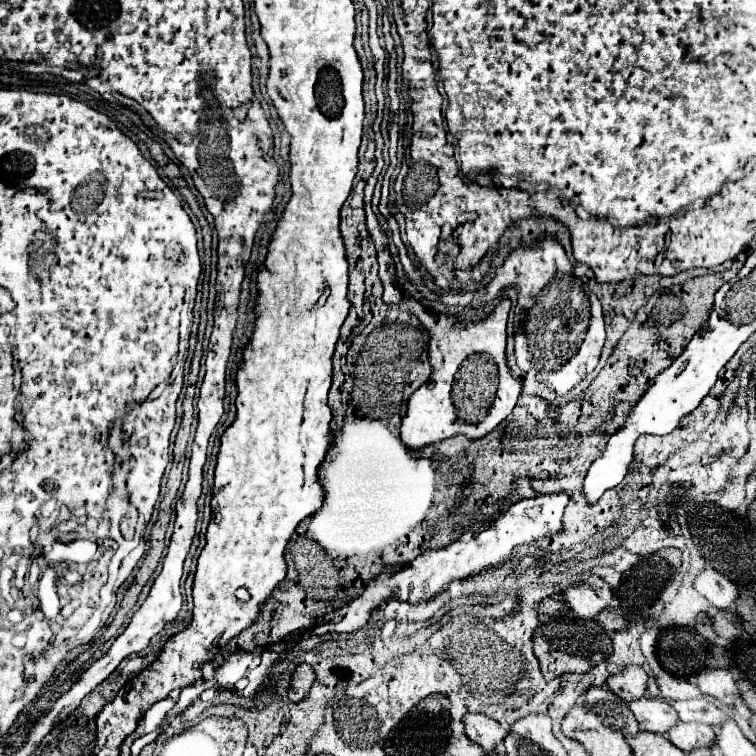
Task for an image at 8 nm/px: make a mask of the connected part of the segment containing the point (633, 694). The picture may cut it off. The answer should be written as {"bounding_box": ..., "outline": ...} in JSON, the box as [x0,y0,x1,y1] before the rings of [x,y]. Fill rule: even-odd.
{"bounding_box":[608,666,648,702],"outline":[[[630,666],[628,670],[624,670],[622,674],[616,674],[616,676],[610,676],[608,678],[608,688],[620,696],[622,700],[626,702],[634,702],[638,698],[644,698],[648,692],[646,692],[646,682],[648,682],[648,676],[646,672],[640,668],[640,666]]]}

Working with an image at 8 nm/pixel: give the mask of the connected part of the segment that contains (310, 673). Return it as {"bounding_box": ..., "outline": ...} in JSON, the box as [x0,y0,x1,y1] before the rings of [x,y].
{"bounding_box":[288,664,316,702],"outline":[[[300,664],[292,676],[292,684],[288,690],[288,698],[292,702],[300,702],[302,698],[306,698],[306,694],[310,692],[312,684],[316,680],[316,672],[312,670],[312,666],[308,664]]]}

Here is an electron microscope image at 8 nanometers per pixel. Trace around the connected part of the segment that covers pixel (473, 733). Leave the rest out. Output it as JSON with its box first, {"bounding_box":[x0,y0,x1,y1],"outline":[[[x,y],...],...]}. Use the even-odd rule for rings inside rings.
{"bounding_box":[464,714,508,750],"outline":[[[466,714],[464,726],[468,738],[480,744],[484,750],[494,750],[508,736],[508,732],[496,720],[490,720],[482,714]]]}

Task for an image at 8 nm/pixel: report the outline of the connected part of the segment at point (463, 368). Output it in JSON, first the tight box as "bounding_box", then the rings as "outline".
{"bounding_box":[400,298,522,452],"outline":[[[408,298],[408,310],[418,317],[430,333],[428,356],[432,376],[410,396],[408,412],[402,418],[400,436],[412,452],[418,452],[428,444],[446,440],[454,434],[462,434],[472,440],[490,434],[512,412],[522,390],[522,386],[510,376],[504,356],[506,322],[510,312],[508,300],[502,300],[484,322],[474,324],[456,322],[450,316],[438,318],[425,314],[430,311],[421,305],[417,300]]]}

